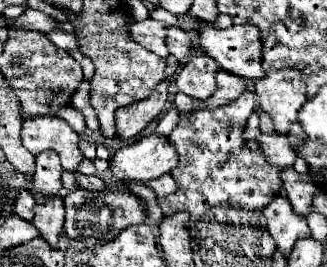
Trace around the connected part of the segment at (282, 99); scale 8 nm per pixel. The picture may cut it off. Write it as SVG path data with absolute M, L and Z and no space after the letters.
M284 68L266 73L266 79L254 85L260 109L272 117L282 135L288 135L288 129L298 123L298 113L308 101L305 80L300 71Z

